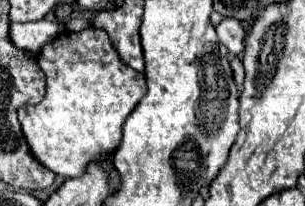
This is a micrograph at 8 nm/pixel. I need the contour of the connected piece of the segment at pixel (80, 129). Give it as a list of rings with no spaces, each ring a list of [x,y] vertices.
[[[87,27],[79,33],[69,33],[69,31],[61,33],[55,41],[47,43],[39,51],[37,63],[47,77],[47,89],[41,103],[19,109],[19,121],[25,139],[35,159],[45,167],[49,167],[55,175],[61,175],[65,179],[79,177],[87,171],[89,163],[105,159],[109,153],[113,153],[119,147],[121,127],[127,115],[137,107],[141,97],[147,93],[145,75],[125,67],[121,59],[117,59],[109,35],[97,27]]]

